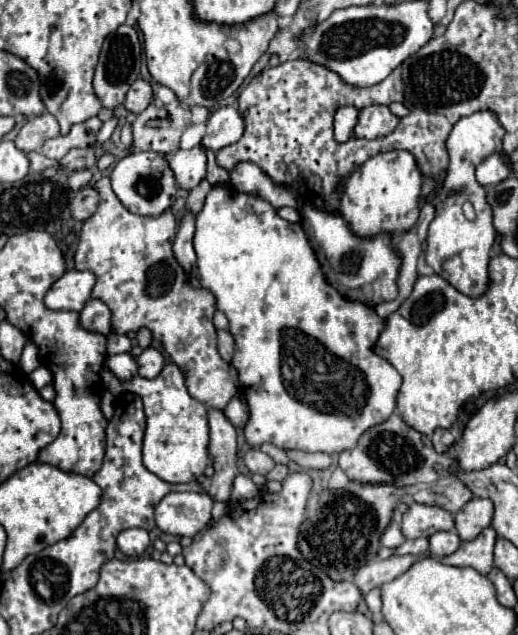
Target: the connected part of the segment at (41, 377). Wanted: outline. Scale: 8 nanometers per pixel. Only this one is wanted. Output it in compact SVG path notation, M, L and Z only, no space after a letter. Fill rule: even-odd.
M38 367L38 369L34 369L30 373L30 381L34 383L36 389L42 389L42 387L46 387L46 385L52 383L52 373L46 367Z

